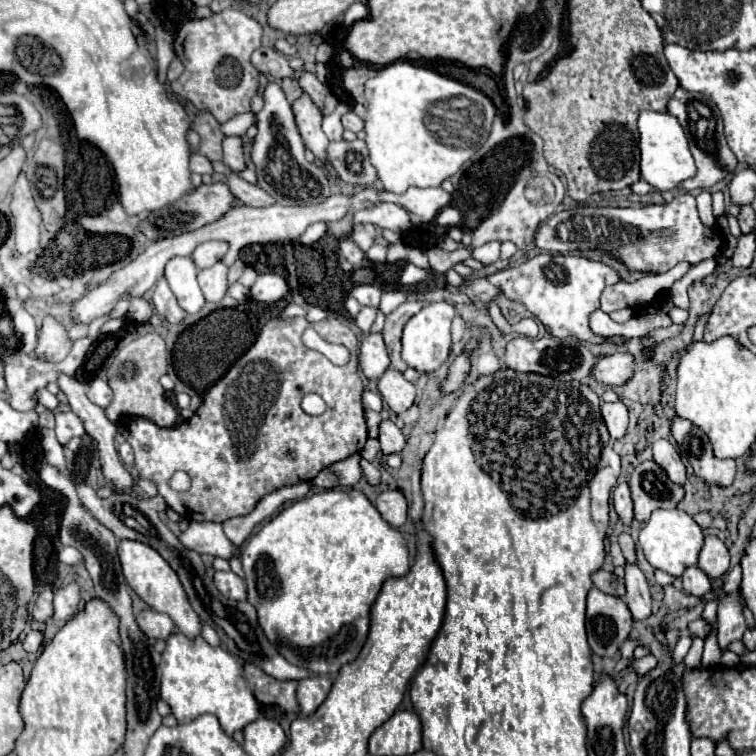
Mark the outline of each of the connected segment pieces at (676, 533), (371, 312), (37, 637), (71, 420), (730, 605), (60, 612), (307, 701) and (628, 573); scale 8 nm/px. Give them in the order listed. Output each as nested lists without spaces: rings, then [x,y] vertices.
[[[679,508],[655,510],[649,522],[641,528],[637,544],[643,548],[643,554],[653,568],[663,570],[671,576],[681,576],[685,568],[697,564],[697,556],[703,546],[703,530],[687,512]]]
[[[363,308],[363,310],[357,314],[355,322],[357,322],[357,326],[367,334],[369,328],[371,328],[371,324],[375,322],[375,316],[377,316],[377,308]]]
[[[31,630],[23,640],[25,652],[37,652],[41,648],[41,644],[43,644],[43,632],[35,632],[35,630]]]
[[[59,412],[55,414],[55,432],[57,440],[65,446],[73,436],[83,436],[83,422],[73,412]]]
[[[727,594],[719,600],[717,606],[717,638],[719,638],[719,646],[721,650],[733,642],[733,640],[741,640],[747,624],[745,624],[745,616],[743,616],[743,604],[741,604],[741,596],[739,594]]]
[[[73,582],[55,592],[53,600],[53,618],[69,620],[79,610],[79,586]]]
[[[311,676],[305,680],[299,680],[297,684],[297,702],[305,716],[311,716],[327,698],[331,690],[333,678],[331,676]]]
[[[625,564],[625,602],[635,620],[645,620],[651,614],[651,594],[643,570],[637,564]]]

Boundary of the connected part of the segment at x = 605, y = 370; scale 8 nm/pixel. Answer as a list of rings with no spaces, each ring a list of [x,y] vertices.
[[[617,352],[613,356],[601,358],[593,366],[593,378],[601,386],[619,386],[625,384],[635,370],[633,356],[627,352]]]

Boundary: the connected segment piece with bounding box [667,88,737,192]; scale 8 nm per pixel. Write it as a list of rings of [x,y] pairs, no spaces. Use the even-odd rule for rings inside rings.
[[[677,88],[671,102],[669,102],[669,106],[667,106],[667,112],[671,116],[675,116],[679,120],[679,124],[683,126],[685,136],[689,140],[689,150],[691,150],[691,154],[695,158],[695,166],[697,166],[695,178],[683,182],[681,188],[685,188],[687,192],[703,190],[703,188],[709,188],[709,186],[729,178],[737,170],[737,158],[725,142],[723,120],[719,116],[719,108],[713,102],[703,98],[703,94],[691,94],[683,88]]]

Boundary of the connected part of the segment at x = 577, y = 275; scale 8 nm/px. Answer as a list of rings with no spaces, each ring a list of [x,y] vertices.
[[[539,254],[519,266],[489,274],[487,280],[503,290],[503,294],[515,302],[521,302],[527,306],[527,310],[547,328],[547,332],[555,338],[567,338],[575,336],[583,342],[593,344],[625,344],[625,336],[597,336],[589,328],[589,314],[593,314],[599,308],[599,296],[603,288],[611,284],[619,284],[621,276],[603,262],[583,258],[583,256],[561,256],[561,254]]]

